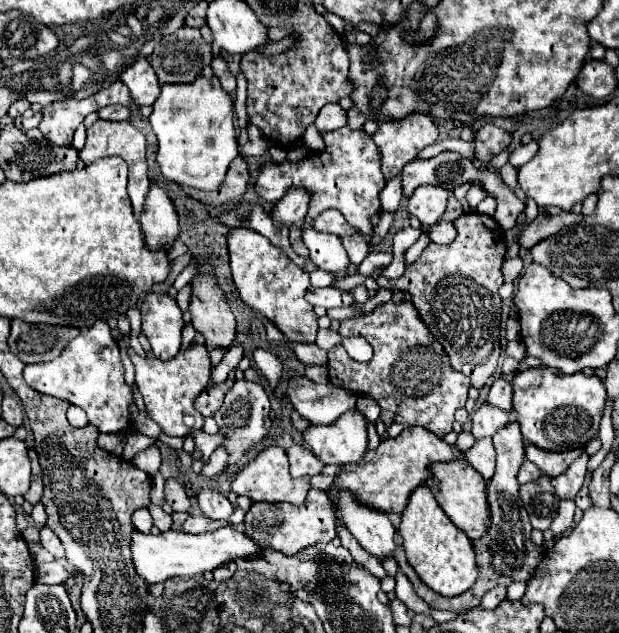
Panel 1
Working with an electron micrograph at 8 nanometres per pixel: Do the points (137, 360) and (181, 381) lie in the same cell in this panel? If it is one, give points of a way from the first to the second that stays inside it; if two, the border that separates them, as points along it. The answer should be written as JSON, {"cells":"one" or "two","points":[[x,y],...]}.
{"cells":"one","points":[[165,380]]}

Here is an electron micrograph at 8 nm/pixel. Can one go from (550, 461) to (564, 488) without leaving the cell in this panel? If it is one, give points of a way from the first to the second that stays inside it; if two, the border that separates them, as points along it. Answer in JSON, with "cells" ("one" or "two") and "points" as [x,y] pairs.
{"cells":"two","points":[[551,477],[559,476],[562,472],[565,472],[565,469],[568,469],[568,466],[576,458],[583,455],[584,451]]}

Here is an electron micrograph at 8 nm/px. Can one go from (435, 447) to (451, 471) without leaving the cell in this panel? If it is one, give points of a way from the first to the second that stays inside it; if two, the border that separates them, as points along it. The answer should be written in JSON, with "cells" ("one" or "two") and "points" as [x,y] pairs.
{"cells":"two","points":[[423,485],[423,483],[428,479],[428,466],[430,466],[430,464],[433,464],[434,462],[449,462],[452,460],[464,458]]}

